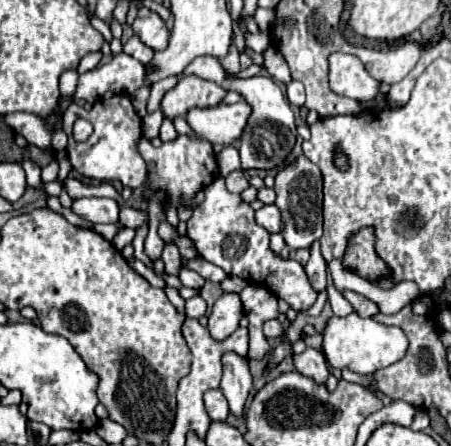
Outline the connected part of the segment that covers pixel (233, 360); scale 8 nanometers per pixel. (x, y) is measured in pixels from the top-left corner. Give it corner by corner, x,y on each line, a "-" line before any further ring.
233,353
223,355
223,379
221,391
229,401
229,411
235,415
243,413
245,399
251,391
251,373
249,373
249,359

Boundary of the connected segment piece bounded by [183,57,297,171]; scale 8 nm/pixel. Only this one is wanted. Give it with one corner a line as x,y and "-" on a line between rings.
217,57
193,59
193,63
189,63
189,67
185,67
183,75
197,75
201,79
221,85
225,91
237,91
249,103
251,115
249,115
249,123
245,125
243,135
241,135
241,145
239,145
243,171
245,169
271,169
285,161
285,157
289,155
289,151
295,143
297,129
295,129
295,117
289,107
289,101
283,97
279,85
271,77
263,77
263,75
237,77
237,75
229,73

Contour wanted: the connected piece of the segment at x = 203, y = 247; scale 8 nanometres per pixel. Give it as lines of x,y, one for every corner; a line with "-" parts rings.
217,177
205,189
205,201
193,211
191,219
187,221
187,235
193,239
195,247
199,249
201,257
209,263
219,265
231,277
243,277
249,283
257,283
269,291
273,291
295,311
309,309
315,299
317,291
313,291
305,269
299,261
283,259
269,247
269,233
255,223
253,209
245,203
239,195
229,193
225,189
223,177

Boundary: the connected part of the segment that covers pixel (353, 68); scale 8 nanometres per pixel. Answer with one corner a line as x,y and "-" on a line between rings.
333,53
329,55
329,87
343,97
371,101
381,85
373,77
365,77
365,67
357,57

